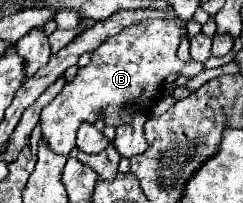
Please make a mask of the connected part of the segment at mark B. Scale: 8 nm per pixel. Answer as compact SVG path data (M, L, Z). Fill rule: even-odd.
M143 20L123 28L119 34L107 38L91 52L91 62L77 70L77 76L63 86L63 90L41 110L39 126L43 142L61 156L69 156L75 148L75 136L81 122L95 122L99 110L105 110L105 124L117 126L129 120L133 110L125 108L135 102L139 110L149 108L159 98L159 86L169 74L197 76L205 70L203 62L179 60L177 48L185 30L165 20Z

